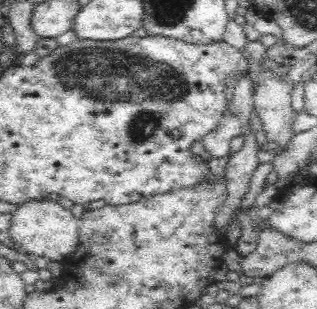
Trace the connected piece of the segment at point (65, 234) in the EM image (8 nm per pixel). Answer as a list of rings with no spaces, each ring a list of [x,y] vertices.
[[[53,199],[39,200],[19,206],[12,215],[7,235],[10,248],[14,248],[14,252],[18,254],[24,254],[31,260],[48,258],[62,262],[68,255],[73,254],[79,244],[79,222],[66,203]]]

